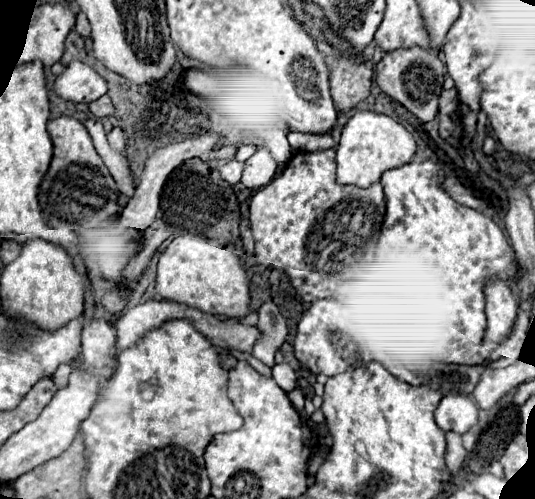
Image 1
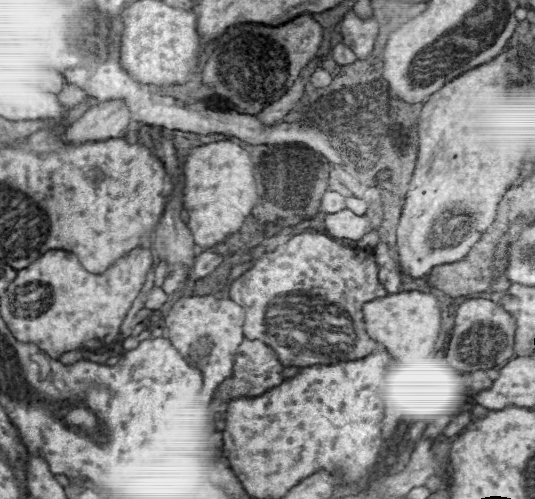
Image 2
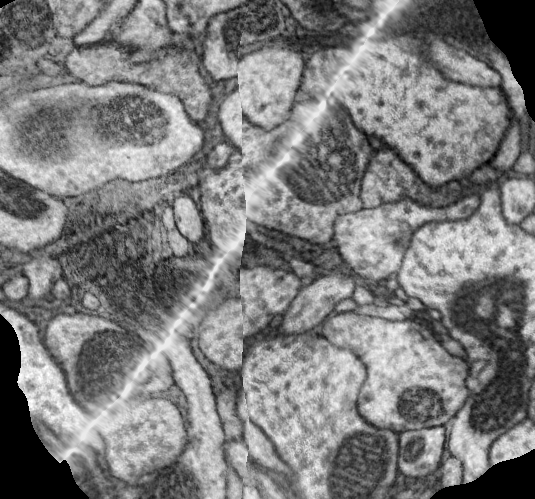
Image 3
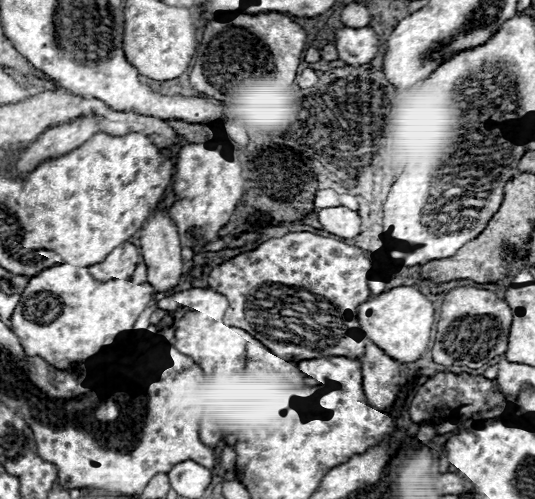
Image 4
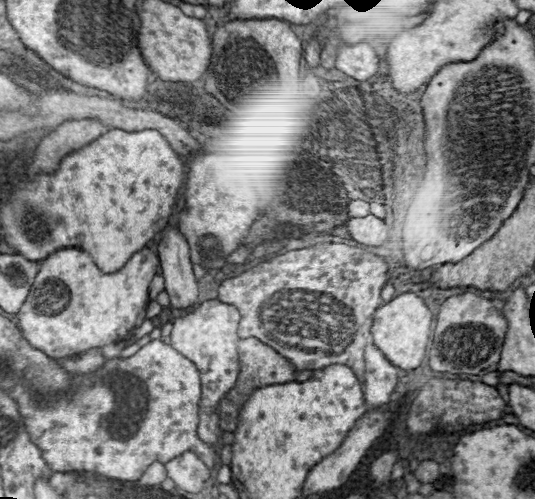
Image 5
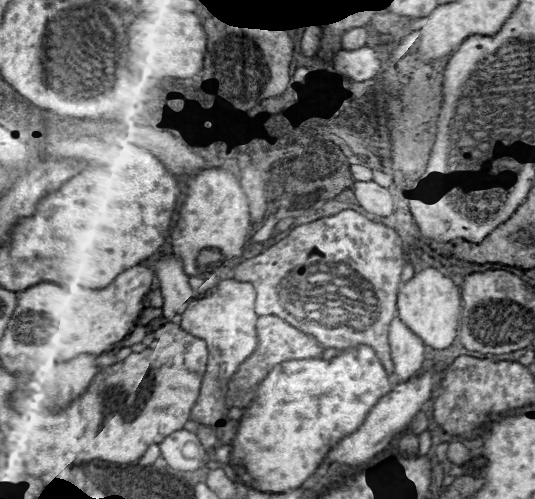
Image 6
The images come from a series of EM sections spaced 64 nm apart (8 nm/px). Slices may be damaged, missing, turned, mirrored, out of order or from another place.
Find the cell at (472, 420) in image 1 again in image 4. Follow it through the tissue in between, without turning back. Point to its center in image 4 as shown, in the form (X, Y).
(191, 480)

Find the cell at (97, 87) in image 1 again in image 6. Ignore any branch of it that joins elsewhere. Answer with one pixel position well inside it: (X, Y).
(359, 66)

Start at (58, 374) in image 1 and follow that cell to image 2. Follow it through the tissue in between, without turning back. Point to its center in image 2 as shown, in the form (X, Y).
(71, 96)

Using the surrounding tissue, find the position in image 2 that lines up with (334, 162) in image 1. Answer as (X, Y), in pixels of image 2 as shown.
(375, 294)

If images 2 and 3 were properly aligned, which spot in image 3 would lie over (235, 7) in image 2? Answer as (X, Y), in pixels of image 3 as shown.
(65, 409)

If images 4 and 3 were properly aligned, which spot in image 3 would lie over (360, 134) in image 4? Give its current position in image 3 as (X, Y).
(112, 232)

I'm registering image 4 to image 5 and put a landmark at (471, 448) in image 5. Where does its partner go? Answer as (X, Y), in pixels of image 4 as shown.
(473, 449)

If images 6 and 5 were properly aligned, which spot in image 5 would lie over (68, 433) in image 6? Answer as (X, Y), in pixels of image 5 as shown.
(81, 420)

